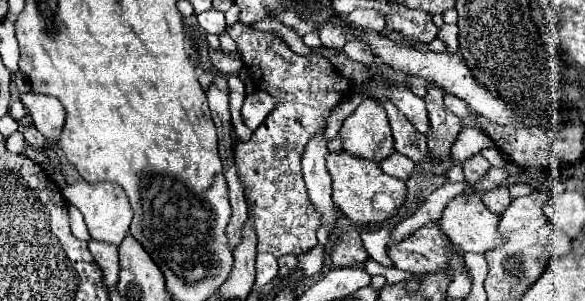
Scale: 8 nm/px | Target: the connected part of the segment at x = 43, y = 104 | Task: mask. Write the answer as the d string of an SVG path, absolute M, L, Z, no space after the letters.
M21 94L21 102L29 110L33 126L45 136L49 146L57 146L63 122L65 122L65 108L57 98L43 96L43 94Z

